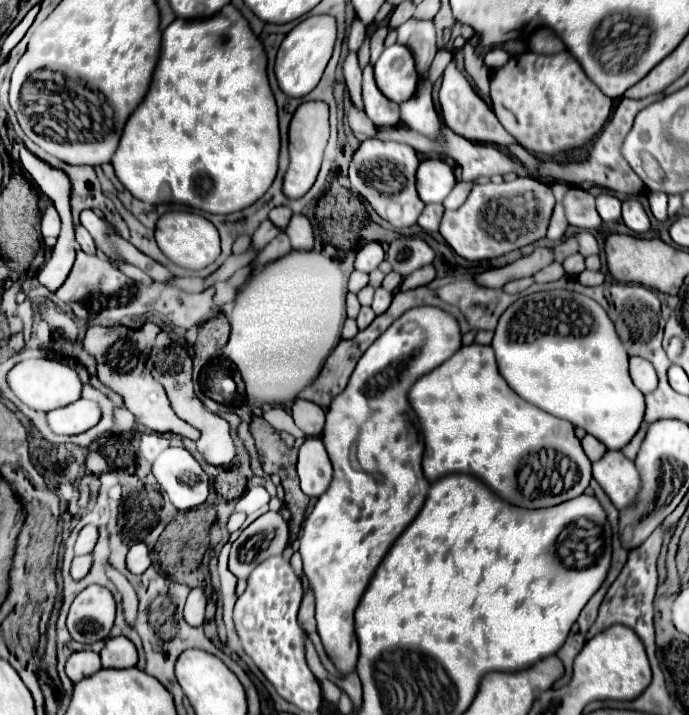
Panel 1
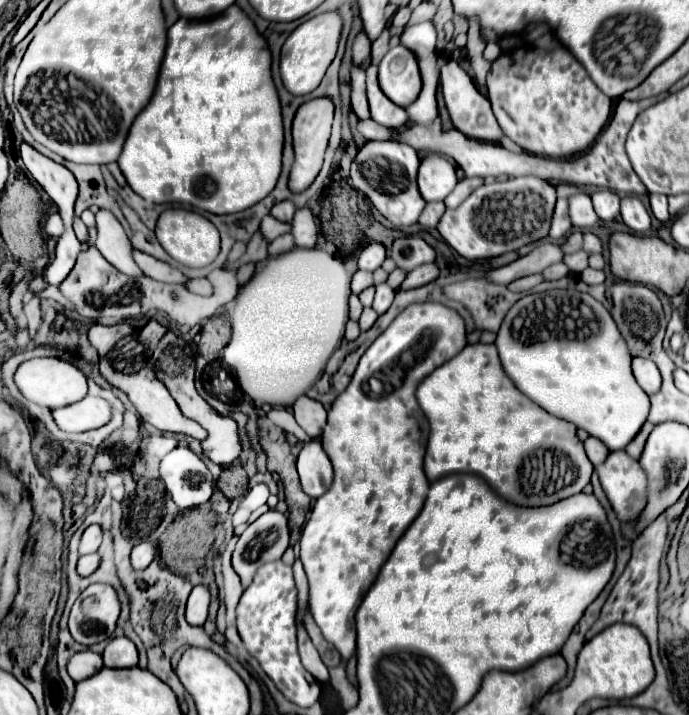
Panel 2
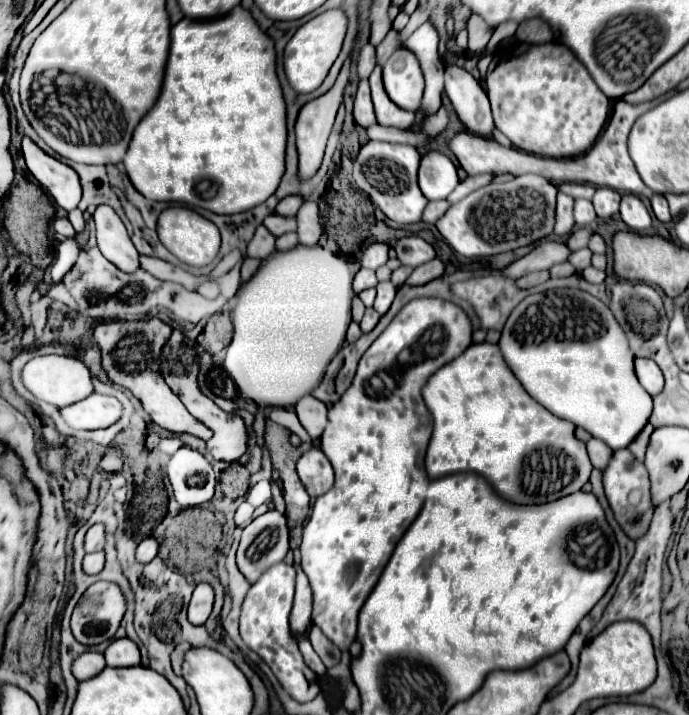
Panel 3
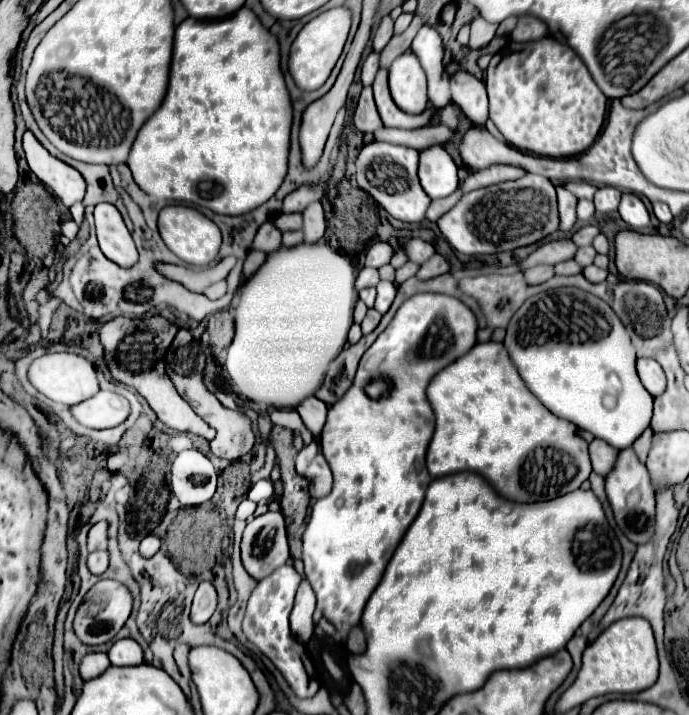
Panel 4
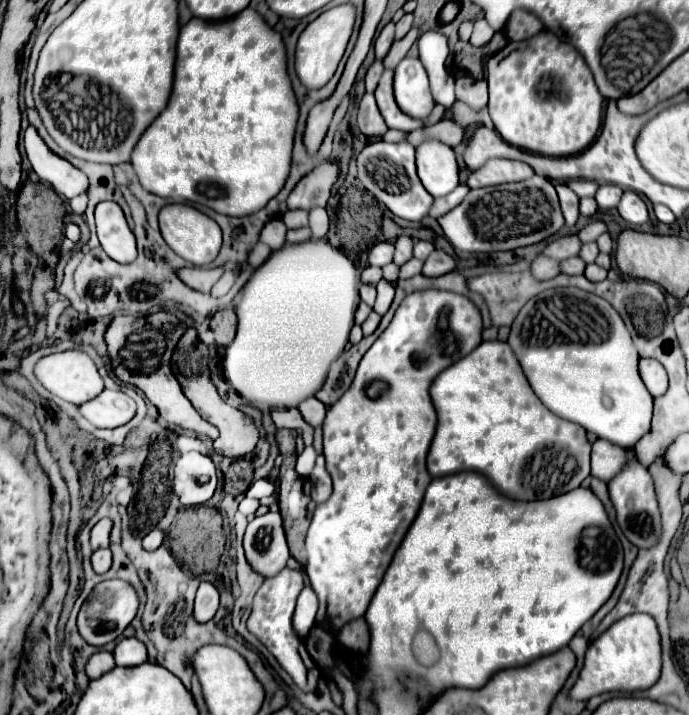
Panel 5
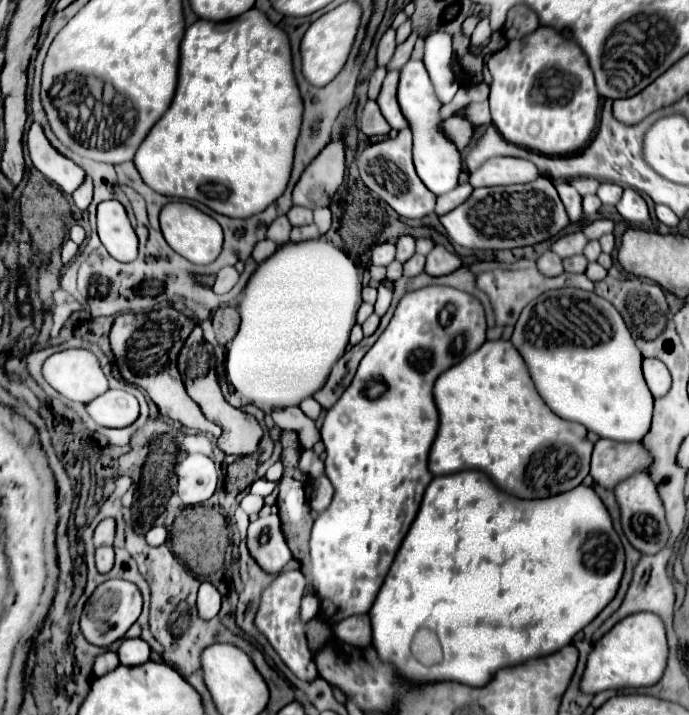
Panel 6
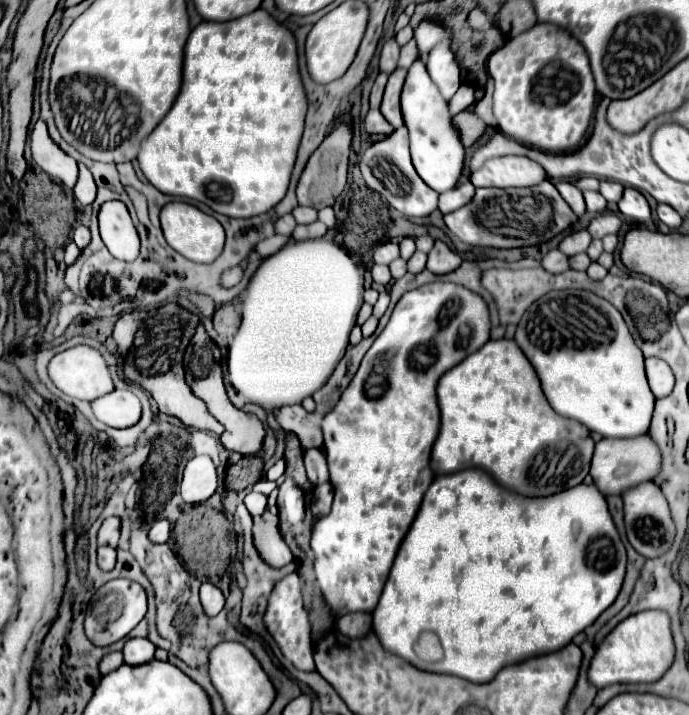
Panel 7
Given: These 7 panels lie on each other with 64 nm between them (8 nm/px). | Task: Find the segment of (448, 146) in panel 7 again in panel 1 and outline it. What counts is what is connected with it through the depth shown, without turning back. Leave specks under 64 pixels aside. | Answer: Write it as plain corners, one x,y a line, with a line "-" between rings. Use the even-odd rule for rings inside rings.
394,44
386,48
374,66
374,74
380,92
392,102
402,104
416,92
418,74
414,68
412,52
406,46
-
428,158
420,162
418,174
416,174
416,188
422,198
422,202
442,202
450,190
454,188
456,178
454,170
440,158

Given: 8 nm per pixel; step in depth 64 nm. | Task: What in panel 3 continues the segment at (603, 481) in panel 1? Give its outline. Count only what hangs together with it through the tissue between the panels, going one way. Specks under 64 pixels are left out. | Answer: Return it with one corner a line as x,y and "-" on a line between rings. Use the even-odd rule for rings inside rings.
616,450
608,468
604,470
604,490
614,512
616,522
626,532
628,538
638,540
648,532
652,520
652,500
650,500
650,480
642,462
638,462
630,450

